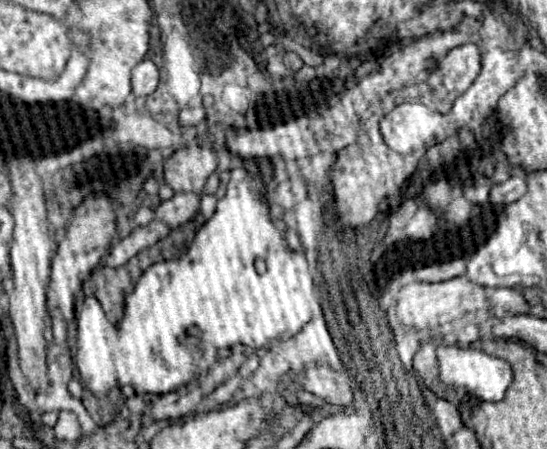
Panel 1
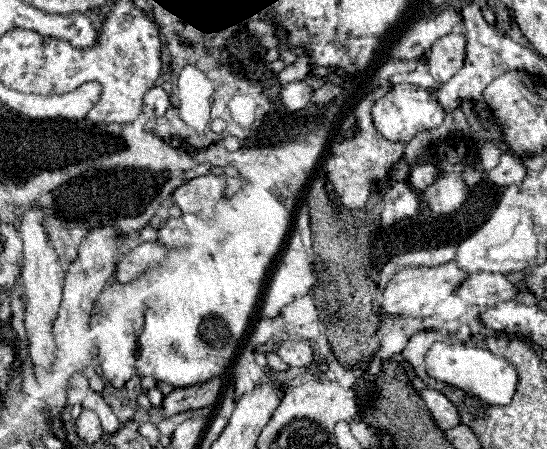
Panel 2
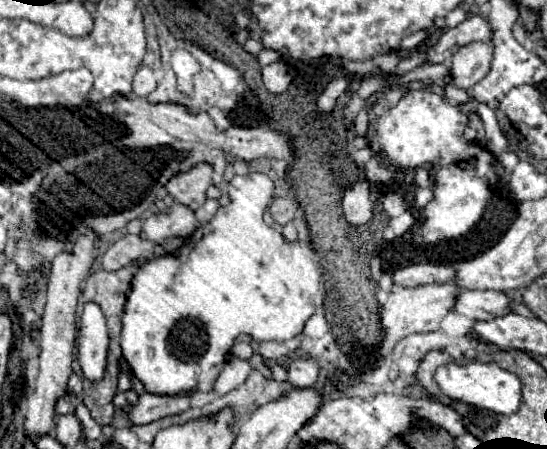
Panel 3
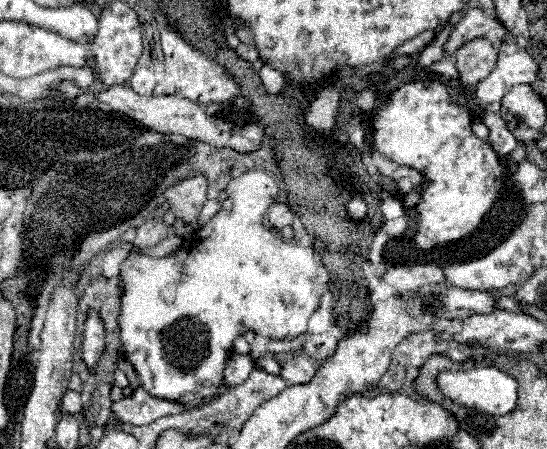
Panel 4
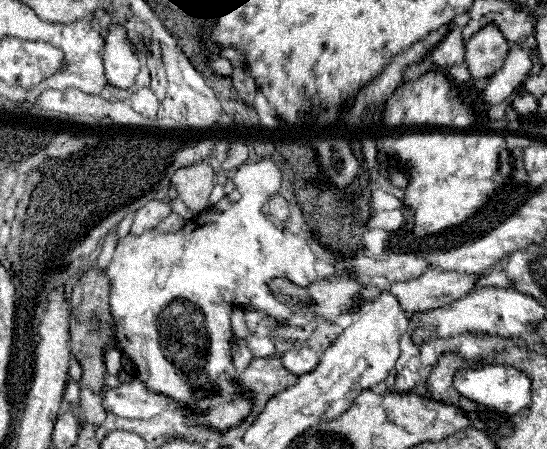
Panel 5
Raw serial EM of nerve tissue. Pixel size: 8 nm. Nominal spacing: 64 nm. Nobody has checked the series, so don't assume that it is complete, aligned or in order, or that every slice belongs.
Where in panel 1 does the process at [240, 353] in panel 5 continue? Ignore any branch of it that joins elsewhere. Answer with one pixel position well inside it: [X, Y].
[222, 395]

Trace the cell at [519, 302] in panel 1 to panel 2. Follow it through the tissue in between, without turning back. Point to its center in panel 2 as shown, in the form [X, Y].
[478, 289]

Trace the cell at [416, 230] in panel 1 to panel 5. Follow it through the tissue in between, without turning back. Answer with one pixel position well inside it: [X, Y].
[389, 221]

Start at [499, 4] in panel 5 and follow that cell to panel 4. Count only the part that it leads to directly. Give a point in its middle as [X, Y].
[475, 24]

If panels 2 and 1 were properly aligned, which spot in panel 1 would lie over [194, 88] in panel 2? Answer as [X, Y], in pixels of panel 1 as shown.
[184, 62]

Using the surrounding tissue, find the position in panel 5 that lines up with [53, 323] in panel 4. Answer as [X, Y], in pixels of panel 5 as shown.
[47, 309]

